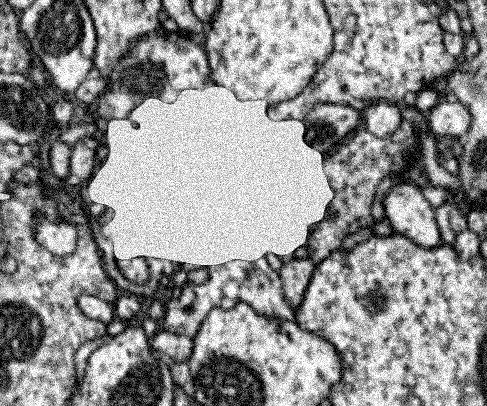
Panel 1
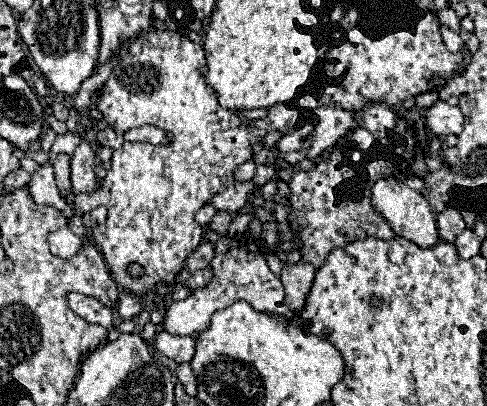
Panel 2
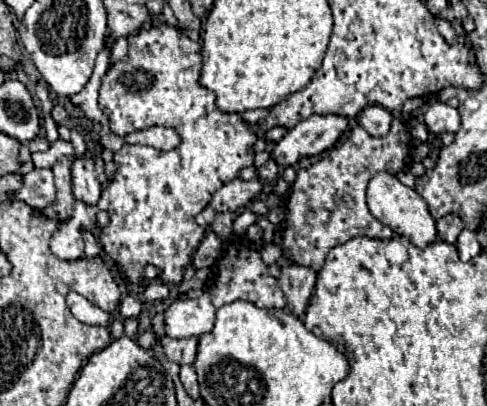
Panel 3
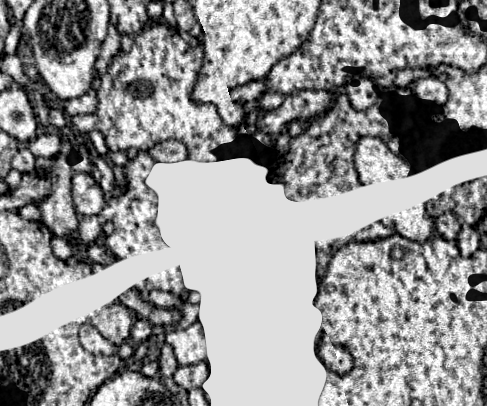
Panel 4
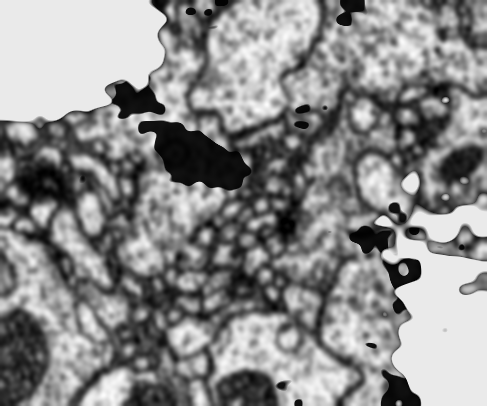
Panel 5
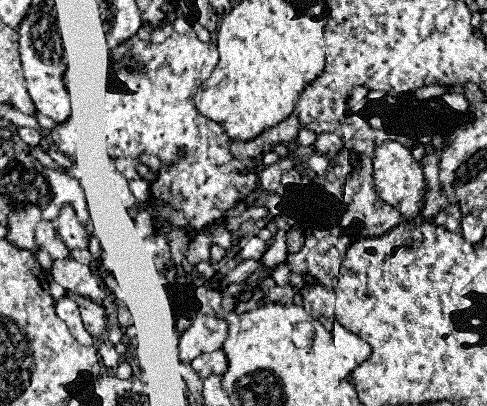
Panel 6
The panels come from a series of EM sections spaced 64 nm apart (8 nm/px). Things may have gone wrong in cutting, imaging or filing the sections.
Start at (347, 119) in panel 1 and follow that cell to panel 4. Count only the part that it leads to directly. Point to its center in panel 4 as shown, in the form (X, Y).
(301, 105)

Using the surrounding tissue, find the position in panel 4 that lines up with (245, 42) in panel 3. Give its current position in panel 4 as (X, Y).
(236, 13)

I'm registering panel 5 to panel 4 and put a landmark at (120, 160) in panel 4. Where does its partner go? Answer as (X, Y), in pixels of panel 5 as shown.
(122, 162)

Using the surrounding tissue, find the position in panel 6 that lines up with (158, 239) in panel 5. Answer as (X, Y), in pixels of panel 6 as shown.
(173, 235)

